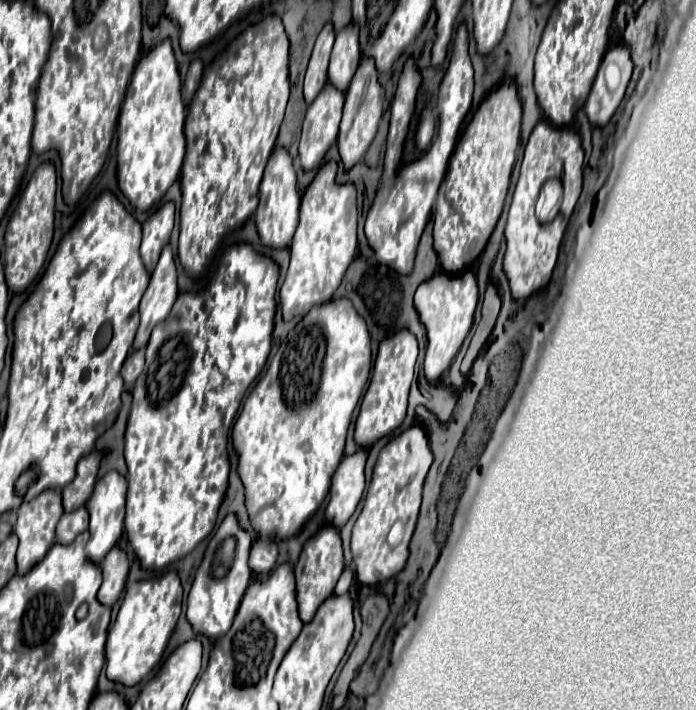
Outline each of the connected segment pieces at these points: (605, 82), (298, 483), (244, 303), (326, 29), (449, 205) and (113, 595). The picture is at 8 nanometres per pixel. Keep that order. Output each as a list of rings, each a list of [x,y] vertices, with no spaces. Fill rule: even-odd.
[[[616,45],[604,55],[584,111],[592,125],[606,125],[618,109],[632,75],[630,49]]]
[[[332,299],[312,307],[308,315],[288,333],[278,353],[272,357],[268,371],[244,399],[232,429],[234,449],[240,455],[238,475],[246,487],[246,507],[250,523],[260,537],[286,539],[314,515],[330,489],[330,477],[336,471],[346,443],[346,431],[358,399],[364,393],[372,367],[370,335],[364,319],[354,311],[350,299]],[[320,331],[326,339],[326,353],[320,373]]]
[[[238,243],[222,253],[218,267],[210,275],[208,285],[200,291],[202,303],[196,303],[196,293],[180,293],[172,315],[148,341],[148,367],[134,383],[132,409],[124,433],[124,459],[128,465],[128,495],[126,495],[126,533],[144,569],[162,569],[176,559],[188,555],[216,525],[216,513],[228,487],[228,431],[234,423],[242,397],[250,383],[262,371],[272,343],[274,313],[276,313],[276,283],[278,265],[256,253],[248,243]]]
[[[326,23],[316,39],[312,57],[308,61],[308,69],[304,75],[304,99],[306,103],[312,103],[314,97],[320,93],[320,89],[326,85],[326,69],[328,69],[328,57],[334,43],[334,27],[332,23]]]
[[[504,81],[486,95],[456,143],[431,218],[433,246],[446,273],[464,271],[474,263],[496,227],[516,161],[520,119],[522,103],[518,87],[514,81]]]
[[[112,547],[112,551],[108,551],[108,555],[104,557],[104,563],[100,563],[102,569],[102,585],[98,591],[98,601],[104,605],[112,605],[118,601],[126,577],[128,577],[128,557],[120,547]]]

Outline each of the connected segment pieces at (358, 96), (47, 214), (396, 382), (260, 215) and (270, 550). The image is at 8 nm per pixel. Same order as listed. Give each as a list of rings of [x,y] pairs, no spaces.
[[[364,57],[360,61],[360,67],[356,69],[356,75],[352,77],[352,83],[346,91],[346,103],[344,103],[344,115],[342,115],[342,123],[340,123],[340,133],[338,133],[338,149],[340,149],[340,157],[346,169],[350,169],[352,165],[356,165],[368,145],[372,143],[376,131],[378,131],[378,123],[382,117],[382,99],[384,99],[384,89],[378,83],[378,73],[376,67],[372,63],[372,59]]]
[[[42,163],[34,175],[30,177],[16,211],[12,213],[8,227],[6,227],[6,255],[4,255],[4,273],[6,273],[6,283],[10,291],[20,293],[24,291],[42,271],[42,265],[46,261],[48,247],[52,243],[54,235],[54,195],[56,195],[56,169],[54,165]]]
[[[400,329],[394,335],[380,341],[374,369],[370,375],[370,383],[362,397],[360,413],[356,419],[354,439],[356,439],[358,447],[370,447],[374,441],[378,441],[386,433],[394,431],[396,427],[400,427],[400,423],[404,421],[406,405],[408,405],[408,391],[410,391],[410,383],[414,379],[416,357],[418,357],[418,341],[416,341],[414,333],[410,333],[408,329]]]
[[[276,147],[268,159],[260,183],[260,203],[256,209],[256,227],[260,241],[274,249],[288,247],[298,225],[298,207],[300,207],[300,191],[298,191],[292,159],[284,147]]]
[[[256,539],[252,543],[248,565],[258,575],[270,573],[270,569],[276,565],[276,557],[278,557],[276,543],[264,543],[264,539]]]

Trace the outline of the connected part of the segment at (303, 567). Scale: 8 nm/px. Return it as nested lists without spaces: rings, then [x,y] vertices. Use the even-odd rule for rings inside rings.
[[[330,523],[320,527],[306,543],[304,549],[300,553],[298,563],[294,565],[294,573],[296,573],[296,597],[298,597],[298,611],[300,611],[300,619],[304,623],[308,623],[318,605],[330,597],[334,593],[334,585],[340,577],[344,569],[344,557],[342,557],[342,539],[336,527],[332,527]]]

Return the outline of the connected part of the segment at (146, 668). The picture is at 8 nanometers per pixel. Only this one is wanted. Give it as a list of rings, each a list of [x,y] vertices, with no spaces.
[[[168,571],[154,579],[128,581],[120,611],[106,639],[106,675],[124,685],[142,681],[160,661],[182,611],[182,585],[176,571]]]

